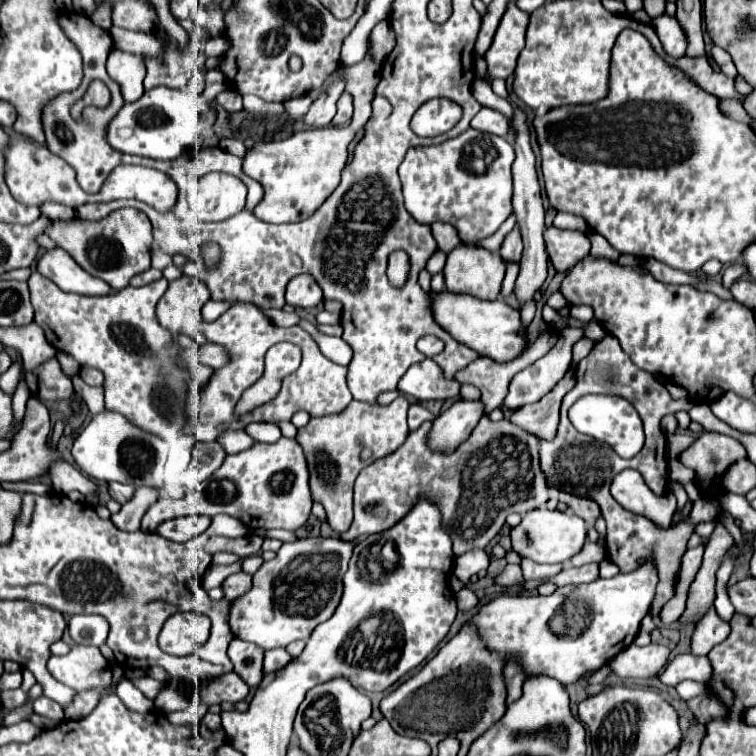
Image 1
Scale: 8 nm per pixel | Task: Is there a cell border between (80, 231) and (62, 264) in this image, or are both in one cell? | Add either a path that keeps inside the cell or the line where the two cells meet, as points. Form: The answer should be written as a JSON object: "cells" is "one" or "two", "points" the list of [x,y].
{"cells":"two","points":[[58,246],[73,257],[87,273],[103,279],[115,291]]}

